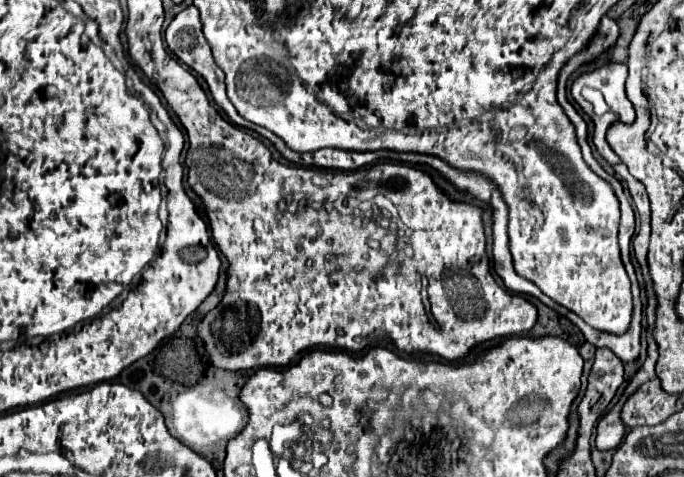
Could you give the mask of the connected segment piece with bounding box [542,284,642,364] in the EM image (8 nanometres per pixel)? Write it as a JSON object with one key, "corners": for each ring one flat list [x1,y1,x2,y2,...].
{"corners":[[632,284,632,294,634,294,634,322,632,322,630,330,628,330,626,334,622,334,622,338,618,338,618,336,614,336,614,334,602,334,602,332,598,332,598,330,586,326,586,322,582,322,582,318,578,318,574,312,566,310,564,306,558,306,556,302,552,302,552,300,546,298,546,296,542,296,542,302,546,302,546,306,554,308,558,314,566,316,572,324,576,324,576,326,582,330,584,338,586,338,592,346,596,346,596,348,610,348,624,364,628,364,628,362,638,360,640,348,642,348,642,346,640,346,640,334,642,334,642,326,640,326,640,320,642,320,640,286]]}

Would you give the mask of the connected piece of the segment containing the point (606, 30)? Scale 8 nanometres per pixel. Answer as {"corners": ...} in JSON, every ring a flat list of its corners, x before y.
{"corners":[[604,16,604,18,600,20,600,24,598,24,596,34,594,34,592,40,588,42,588,46,586,46,582,52,574,54,574,56,564,64,564,68,562,68,560,74,558,74,558,84,562,84,562,88,566,88,568,76,570,76,576,68,580,68,582,64,594,60,594,58,596,58,600,52,604,52,606,48,612,48,614,42,616,42,616,38,618,38,618,34,620,34,618,24,616,24,612,18]]}

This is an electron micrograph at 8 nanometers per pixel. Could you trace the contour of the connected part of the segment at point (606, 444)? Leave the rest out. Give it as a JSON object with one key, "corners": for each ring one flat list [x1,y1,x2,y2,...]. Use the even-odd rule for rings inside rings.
{"corners":[[616,404,600,422,598,422,598,430,596,430,595,444,598,450,616,450,624,436,626,436,626,428,622,424,620,418,620,408,622,404]]}

